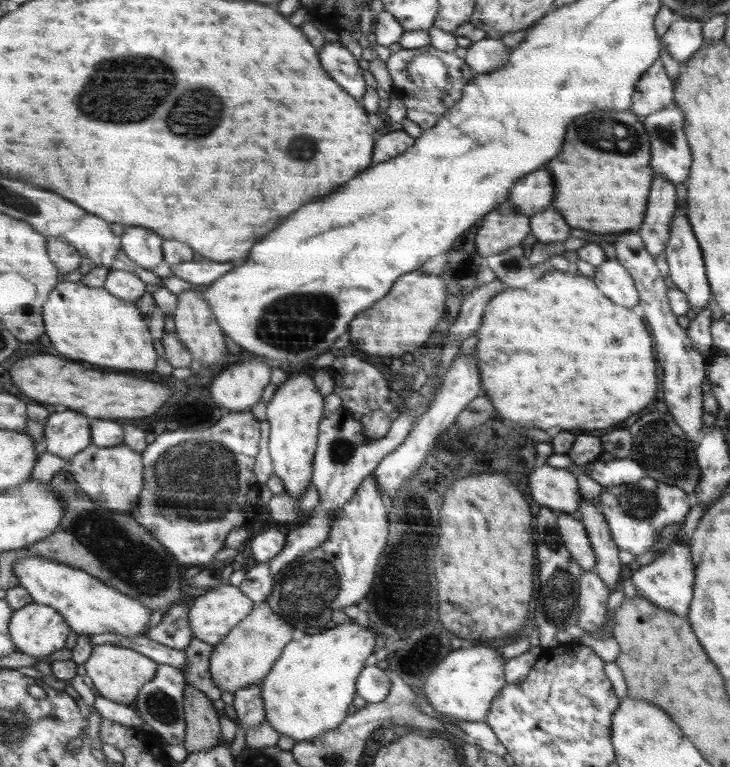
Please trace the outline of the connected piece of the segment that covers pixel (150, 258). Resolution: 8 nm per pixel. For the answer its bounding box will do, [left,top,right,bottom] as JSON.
[123,226,165,270]

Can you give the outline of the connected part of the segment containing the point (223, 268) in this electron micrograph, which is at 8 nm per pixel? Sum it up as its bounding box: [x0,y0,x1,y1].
[171,259,232,285]

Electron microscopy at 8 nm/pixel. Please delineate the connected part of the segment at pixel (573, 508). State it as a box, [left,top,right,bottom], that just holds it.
[527,460,582,516]

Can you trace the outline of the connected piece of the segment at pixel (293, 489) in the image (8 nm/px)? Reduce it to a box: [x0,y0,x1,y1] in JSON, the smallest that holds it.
[266,372,324,506]

